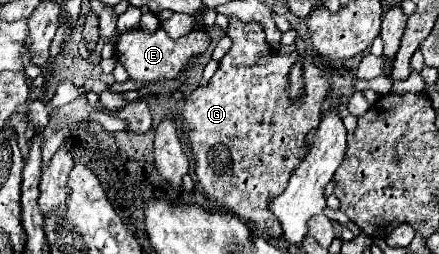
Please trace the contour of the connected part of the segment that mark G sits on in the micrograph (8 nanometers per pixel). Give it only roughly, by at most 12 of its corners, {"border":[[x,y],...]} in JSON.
{"border":[[263,26],[233,46],[181,124],[207,200],[281,236],[269,200],[307,154],[331,84]]}

